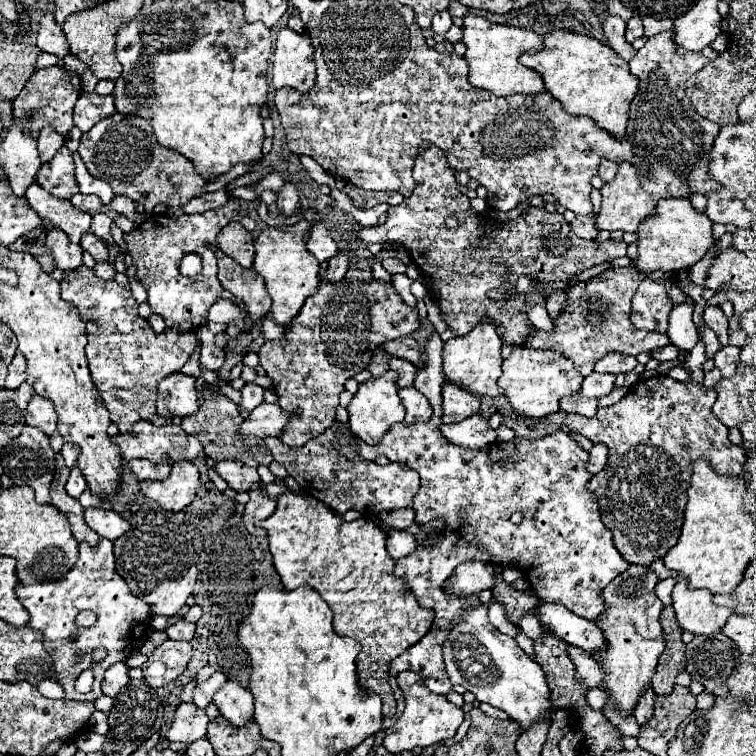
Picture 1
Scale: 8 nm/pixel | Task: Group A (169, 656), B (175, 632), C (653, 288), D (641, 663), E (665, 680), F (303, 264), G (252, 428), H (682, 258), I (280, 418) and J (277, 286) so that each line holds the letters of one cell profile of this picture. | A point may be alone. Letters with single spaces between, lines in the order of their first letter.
A
B
C
D
E
F J
G I
H

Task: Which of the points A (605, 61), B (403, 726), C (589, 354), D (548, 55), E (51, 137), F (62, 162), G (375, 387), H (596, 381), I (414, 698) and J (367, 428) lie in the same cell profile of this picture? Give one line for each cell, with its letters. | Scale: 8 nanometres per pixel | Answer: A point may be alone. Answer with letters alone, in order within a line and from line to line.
A D
B I
C
E
F
G J
H

